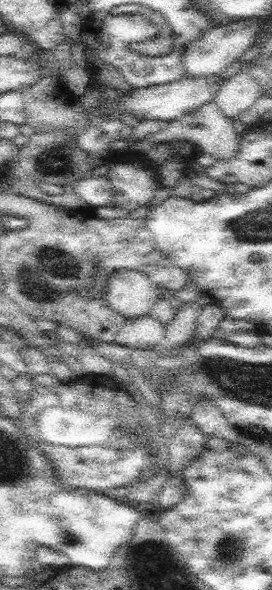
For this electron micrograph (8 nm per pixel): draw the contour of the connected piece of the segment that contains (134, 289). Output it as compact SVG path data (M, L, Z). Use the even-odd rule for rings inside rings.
M116 271L108 281L108 304L129 319L148 316L161 297L159 285L143 271Z

